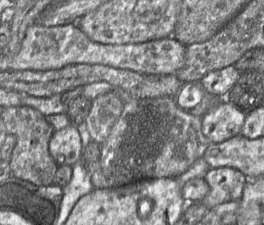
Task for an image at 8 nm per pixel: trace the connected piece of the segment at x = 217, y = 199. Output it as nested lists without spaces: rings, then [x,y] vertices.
[[[232,167],[211,168],[205,176],[209,193],[201,203],[208,209],[228,201],[240,200],[248,178]]]

